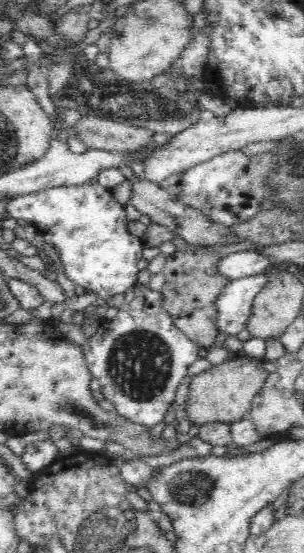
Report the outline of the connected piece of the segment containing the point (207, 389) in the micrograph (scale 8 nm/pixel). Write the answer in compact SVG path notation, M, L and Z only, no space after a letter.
M247 355L243 358L226 360L191 377L185 405L187 419L191 424L204 426L212 422L224 422L231 425L242 420L249 412L253 398L264 386L266 377L269 375L260 363L261 359Z

